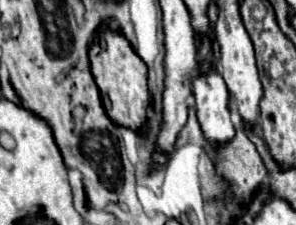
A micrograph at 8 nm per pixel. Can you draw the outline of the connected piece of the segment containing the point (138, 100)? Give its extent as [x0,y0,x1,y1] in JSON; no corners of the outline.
[89,31,149,133]

